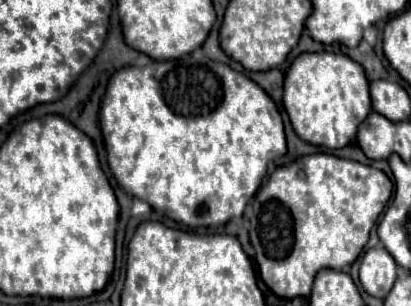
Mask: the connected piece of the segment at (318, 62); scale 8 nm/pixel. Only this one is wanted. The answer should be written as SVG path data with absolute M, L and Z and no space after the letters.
M306 52L306 54L300 54L292 62L284 78L282 104L300 140L314 144L314 146L328 148L328 150L338 150L338 148L348 146L356 138L356 128L366 120L366 116L372 110L364 68L352 58L348 58L346 54L332 54L332 52Z

